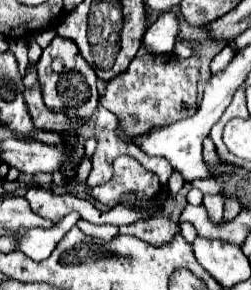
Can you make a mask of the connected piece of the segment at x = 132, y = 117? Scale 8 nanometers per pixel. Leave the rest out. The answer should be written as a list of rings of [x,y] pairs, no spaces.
[[[140,53],[134,57],[130,67],[122,73],[116,75],[106,83],[106,93],[100,97],[100,105],[112,111],[120,121],[122,129],[128,137],[146,133],[148,129],[154,127],[164,127],[170,123],[176,123],[180,119],[192,117],[196,113],[196,91],[198,91],[198,79],[200,79],[200,57],[190,57],[190,59],[180,59],[176,55],[150,55],[150,53]]]

